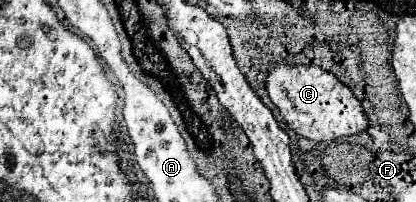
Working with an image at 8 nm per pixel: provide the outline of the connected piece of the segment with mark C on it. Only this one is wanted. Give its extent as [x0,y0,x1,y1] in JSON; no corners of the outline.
[266,64,370,142]

